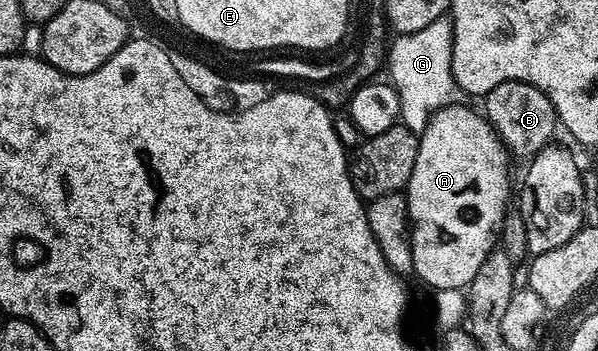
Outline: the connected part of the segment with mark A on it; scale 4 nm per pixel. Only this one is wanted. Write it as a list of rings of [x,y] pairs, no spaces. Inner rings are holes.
[[[453,102],[438,109],[428,119],[424,131],[419,133],[418,158],[414,162],[414,174],[410,174],[406,189],[412,238],[412,272],[420,275],[432,290],[467,289],[474,274],[478,274],[478,266],[482,266],[482,262],[486,262],[486,258],[497,247],[504,218],[510,211],[510,153],[492,125],[477,109],[476,112],[472,108],[463,108],[459,102]]]

